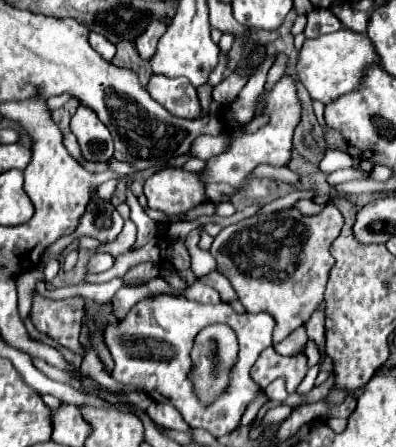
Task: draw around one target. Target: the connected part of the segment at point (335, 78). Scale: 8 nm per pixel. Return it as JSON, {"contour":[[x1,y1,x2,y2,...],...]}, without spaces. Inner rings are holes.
{"contour":[[340,29,336,33,320,35,316,39,306,39,296,61,296,75,300,83,306,87,312,99,320,103,330,103,336,97,352,91,358,87,362,71,366,65,376,61,376,51,372,41,366,35,354,33,350,29]]}

